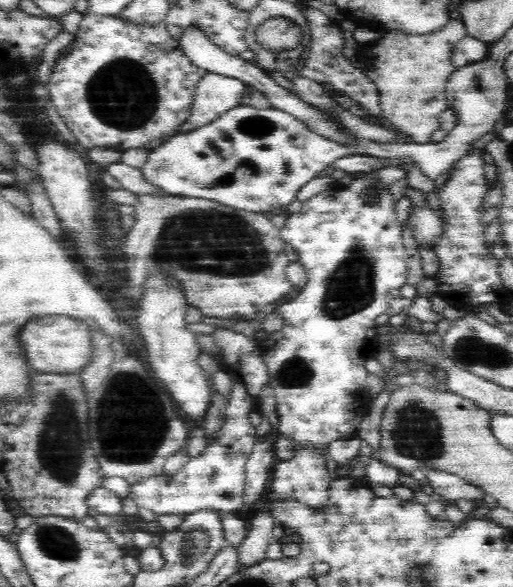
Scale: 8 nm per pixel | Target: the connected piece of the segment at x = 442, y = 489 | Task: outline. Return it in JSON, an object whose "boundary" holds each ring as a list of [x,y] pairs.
{"boundary":[[[426,470],[426,477],[434,489],[434,493],[442,495],[444,499],[481,499],[486,494],[480,487],[467,483],[454,473],[441,470]]]}

